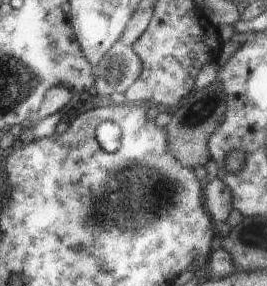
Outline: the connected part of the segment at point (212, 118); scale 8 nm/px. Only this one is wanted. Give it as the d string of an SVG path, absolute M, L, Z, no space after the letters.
M213 82L207 88L201 88L189 93L178 106L172 110L171 122L165 127L168 132L168 140L171 149L175 152L177 159L185 166L195 169L204 166L211 158L208 149L210 136L220 127L226 111L225 90L223 94L221 82Z

